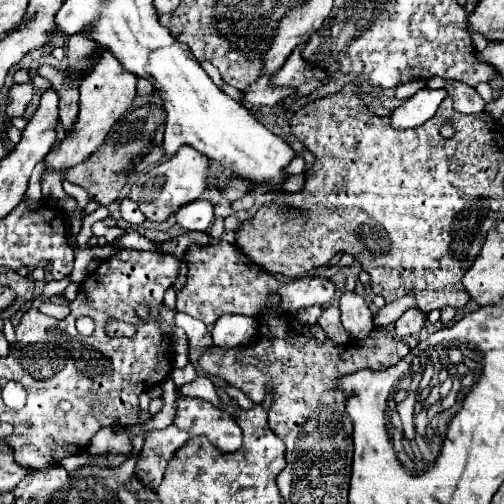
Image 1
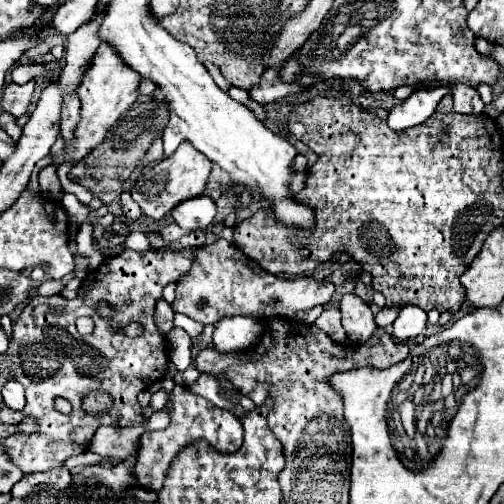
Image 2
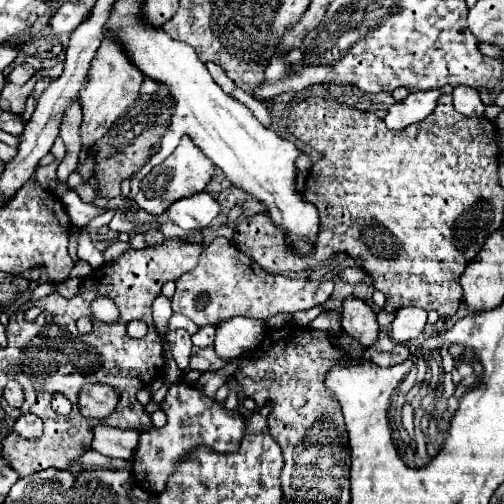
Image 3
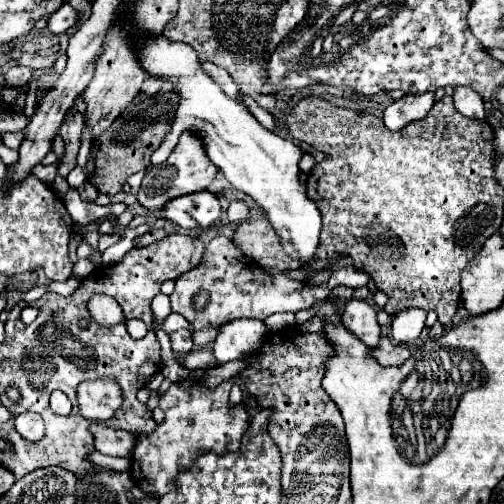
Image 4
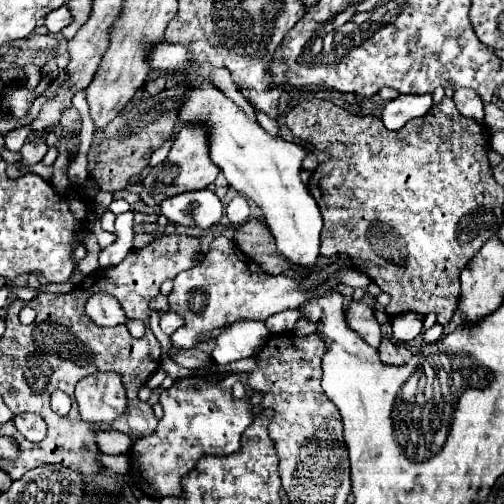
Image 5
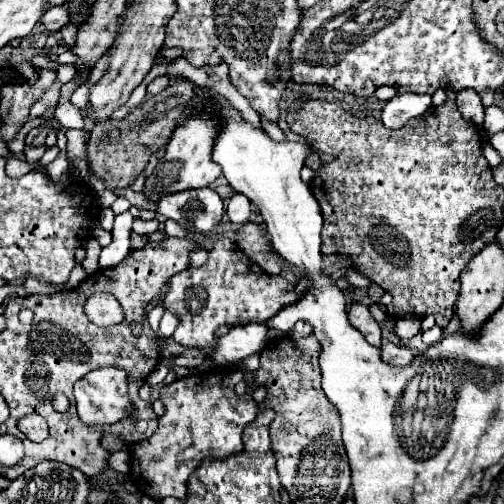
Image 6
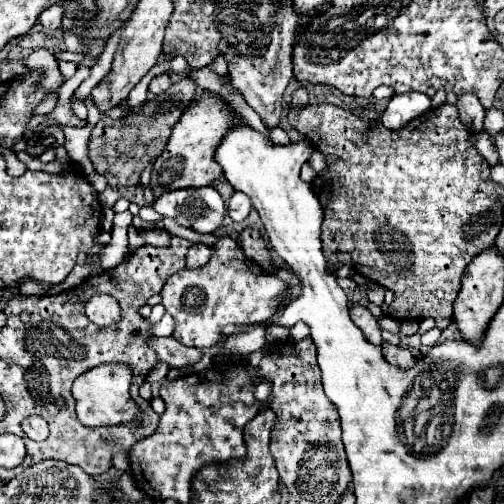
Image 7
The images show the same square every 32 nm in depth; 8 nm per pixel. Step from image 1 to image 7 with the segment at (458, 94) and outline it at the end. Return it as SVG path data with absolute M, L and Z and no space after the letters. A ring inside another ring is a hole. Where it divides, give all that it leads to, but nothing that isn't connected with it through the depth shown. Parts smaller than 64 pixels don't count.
M464 94L458 98L458 114L462 124L466 124L470 128L470 132L480 132L482 124L484 124L484 108L480 104L480 100L472 94Z

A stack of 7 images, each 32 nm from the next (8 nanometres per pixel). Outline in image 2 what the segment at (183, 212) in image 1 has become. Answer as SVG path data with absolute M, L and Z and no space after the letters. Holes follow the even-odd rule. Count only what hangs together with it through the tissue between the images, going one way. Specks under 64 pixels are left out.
M202 194L176 204L170 210L170 216L180 228L192 232L192 230L206 230L214 222L216 212L218 212L216 202L210 196Z

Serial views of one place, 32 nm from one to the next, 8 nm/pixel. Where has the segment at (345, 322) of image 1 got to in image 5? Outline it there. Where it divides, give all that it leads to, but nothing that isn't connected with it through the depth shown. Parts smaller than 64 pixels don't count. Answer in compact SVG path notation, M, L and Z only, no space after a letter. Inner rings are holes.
M350 302L346 310L346 320L350 328L354 328L370 346L378 348L380 346L380 324L374 318L374 312L368 304L364 302Z

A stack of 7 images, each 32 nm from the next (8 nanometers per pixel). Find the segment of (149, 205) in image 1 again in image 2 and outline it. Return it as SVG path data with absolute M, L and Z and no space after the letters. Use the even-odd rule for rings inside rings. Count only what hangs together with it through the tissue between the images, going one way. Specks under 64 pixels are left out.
M184 140L176 152L172 156L168 156L166 160L162 160L160 164L156 164L148 174L140 176L136 186L132 188L132 200L138 202L138 206L142 208L142 212L154 220L164 218L172 206L176 206L180 200L188 200L192 196L198 196L204 192L208 176L212 172L212 162L198 152L192 142Z

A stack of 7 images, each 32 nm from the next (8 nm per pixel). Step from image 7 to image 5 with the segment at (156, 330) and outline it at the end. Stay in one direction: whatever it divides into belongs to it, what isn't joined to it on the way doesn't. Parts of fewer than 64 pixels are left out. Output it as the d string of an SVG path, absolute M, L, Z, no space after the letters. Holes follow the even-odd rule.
M166 312L166 314L162 316L162 320L160 320L160 328L162 328L166 334L172 334L176 328L180 328L180 324L182 324L182 320L180 320L180 316L176 316L174 312Z

